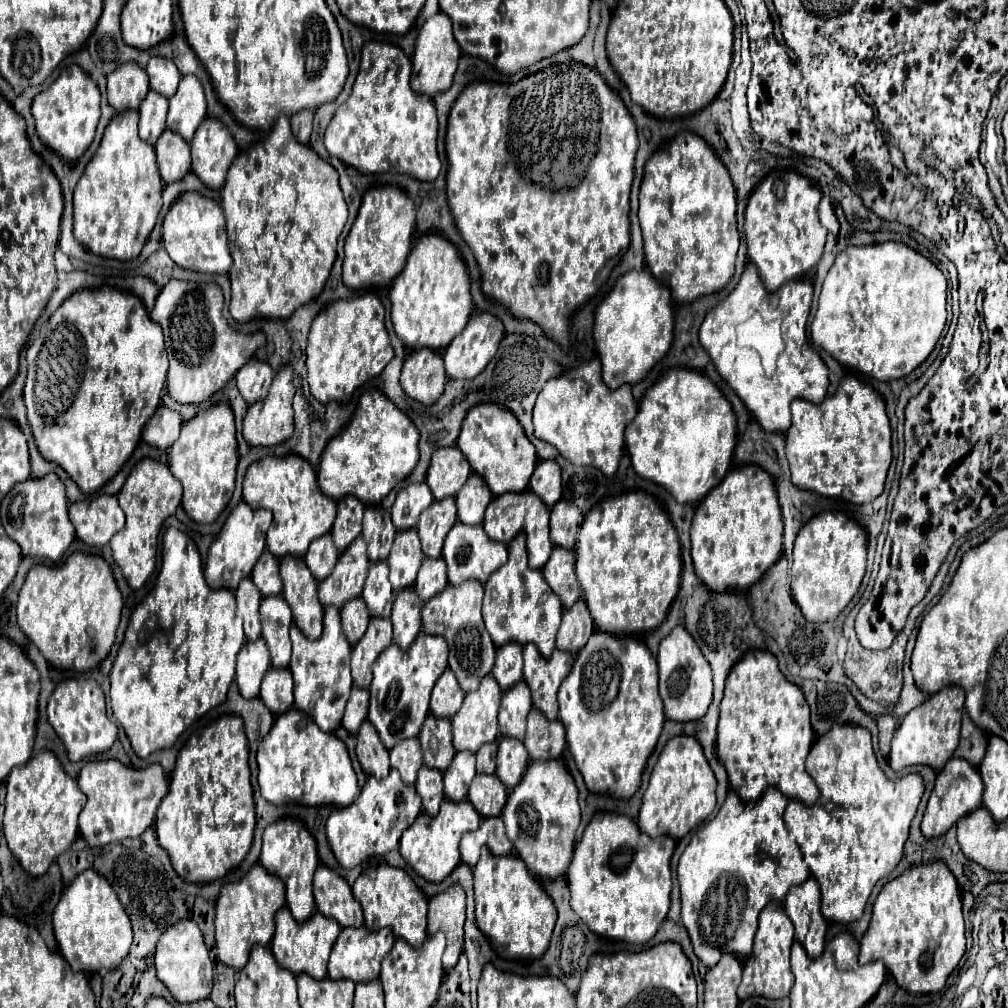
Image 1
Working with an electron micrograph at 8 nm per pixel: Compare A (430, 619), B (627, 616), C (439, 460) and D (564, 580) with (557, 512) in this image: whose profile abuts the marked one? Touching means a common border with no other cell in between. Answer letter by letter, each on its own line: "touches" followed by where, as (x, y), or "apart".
A: apart
B: touches (577, 531)
C: apart
D: touches (563, 547)

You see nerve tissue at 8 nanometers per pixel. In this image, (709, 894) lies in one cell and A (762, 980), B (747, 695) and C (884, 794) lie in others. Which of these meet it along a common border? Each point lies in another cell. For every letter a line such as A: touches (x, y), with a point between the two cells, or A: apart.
A: touches (757, 926)
B: touches (761, 795)
C: touches (794, 840)

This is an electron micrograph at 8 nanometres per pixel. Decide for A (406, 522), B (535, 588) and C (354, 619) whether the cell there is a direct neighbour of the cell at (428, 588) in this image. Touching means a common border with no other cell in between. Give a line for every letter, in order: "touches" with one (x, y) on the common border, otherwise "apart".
A: apart
B: apart
C: apart

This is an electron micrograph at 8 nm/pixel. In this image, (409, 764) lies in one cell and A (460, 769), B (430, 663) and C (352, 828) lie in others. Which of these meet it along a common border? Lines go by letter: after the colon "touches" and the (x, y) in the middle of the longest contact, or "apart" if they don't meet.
A: apart
B: touches (403, 739)
C: touches (401, 778)

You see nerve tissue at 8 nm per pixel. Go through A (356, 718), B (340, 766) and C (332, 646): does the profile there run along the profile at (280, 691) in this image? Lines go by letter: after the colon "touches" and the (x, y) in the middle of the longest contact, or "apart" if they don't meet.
A: apart
B: touches (284, 711)
C: touches (292, 685)

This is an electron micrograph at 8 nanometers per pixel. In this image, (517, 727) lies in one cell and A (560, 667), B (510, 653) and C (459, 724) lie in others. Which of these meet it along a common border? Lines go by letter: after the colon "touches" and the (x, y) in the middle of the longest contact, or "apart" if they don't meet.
A: touches (529, 691)
B: touches (512, 685)
C: touches (497, 714)

